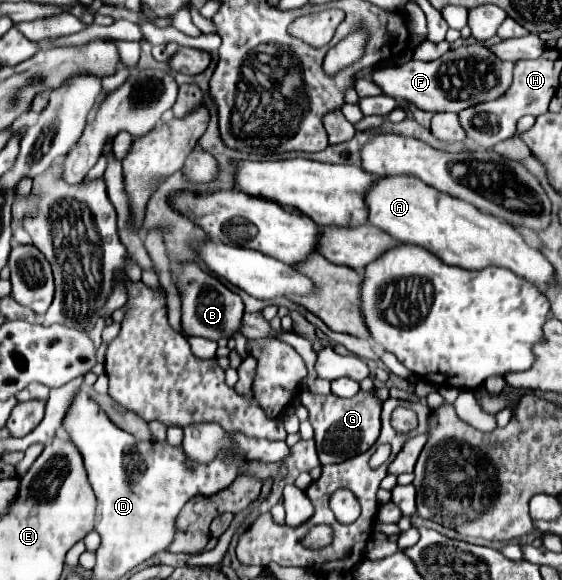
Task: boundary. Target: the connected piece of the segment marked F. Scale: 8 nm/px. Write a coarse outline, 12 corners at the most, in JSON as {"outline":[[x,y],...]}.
{"outline":[[468,44],[374,68],[390,98],[460,112],[498,98],[514,62]]}

